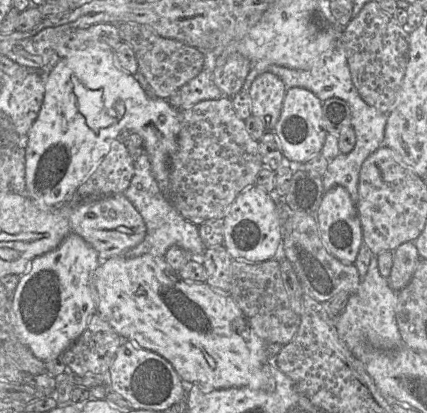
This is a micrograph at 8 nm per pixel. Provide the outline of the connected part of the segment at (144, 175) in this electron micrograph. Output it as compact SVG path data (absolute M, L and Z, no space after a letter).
M146 152L134 161L134 173L128 188L123 195L136 208L144 220L146 235L143 241L135 247L126 249L121 255L124 258L135 258L144 254L164 257L171 246L178 246L192 257L202 257L206 247L198 233L198 226L183 218L173 207L170 200L162 192L152 173L151 162Z

